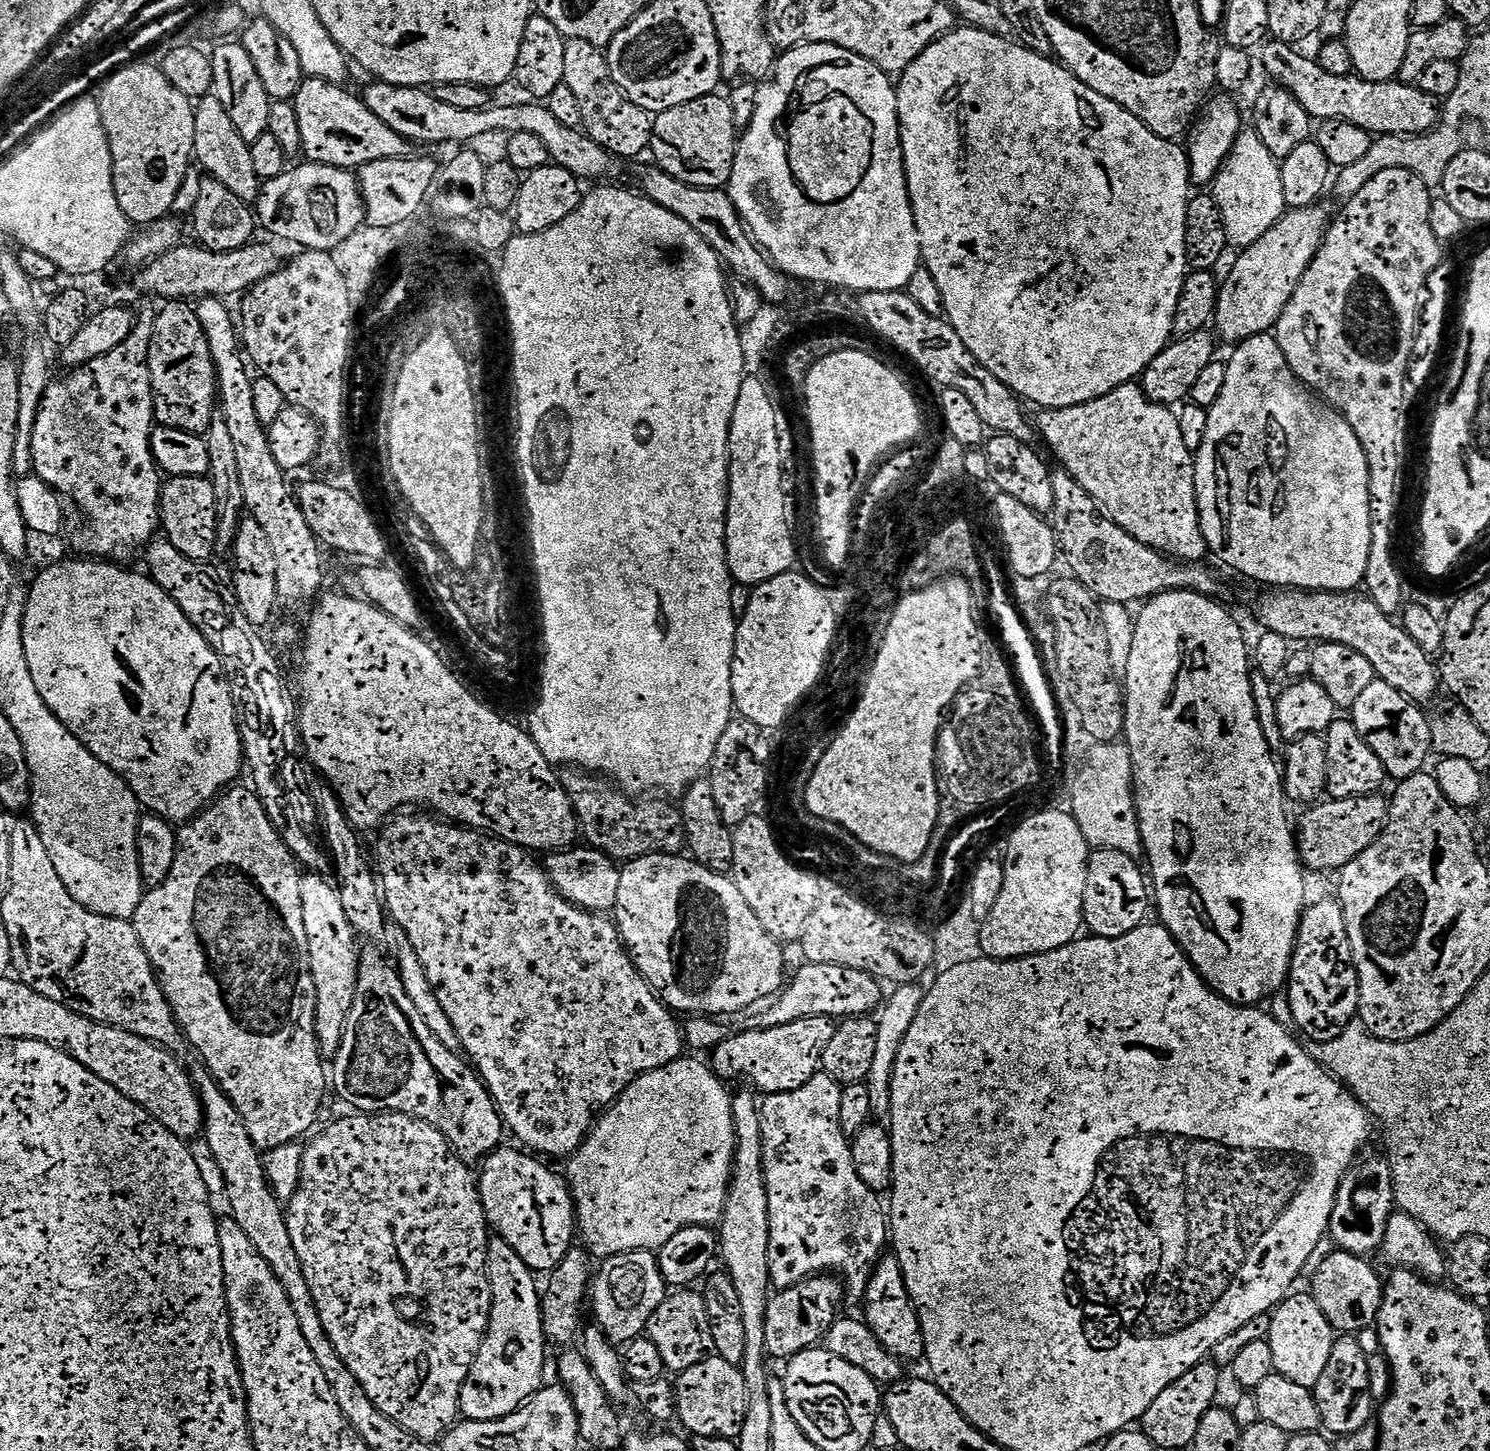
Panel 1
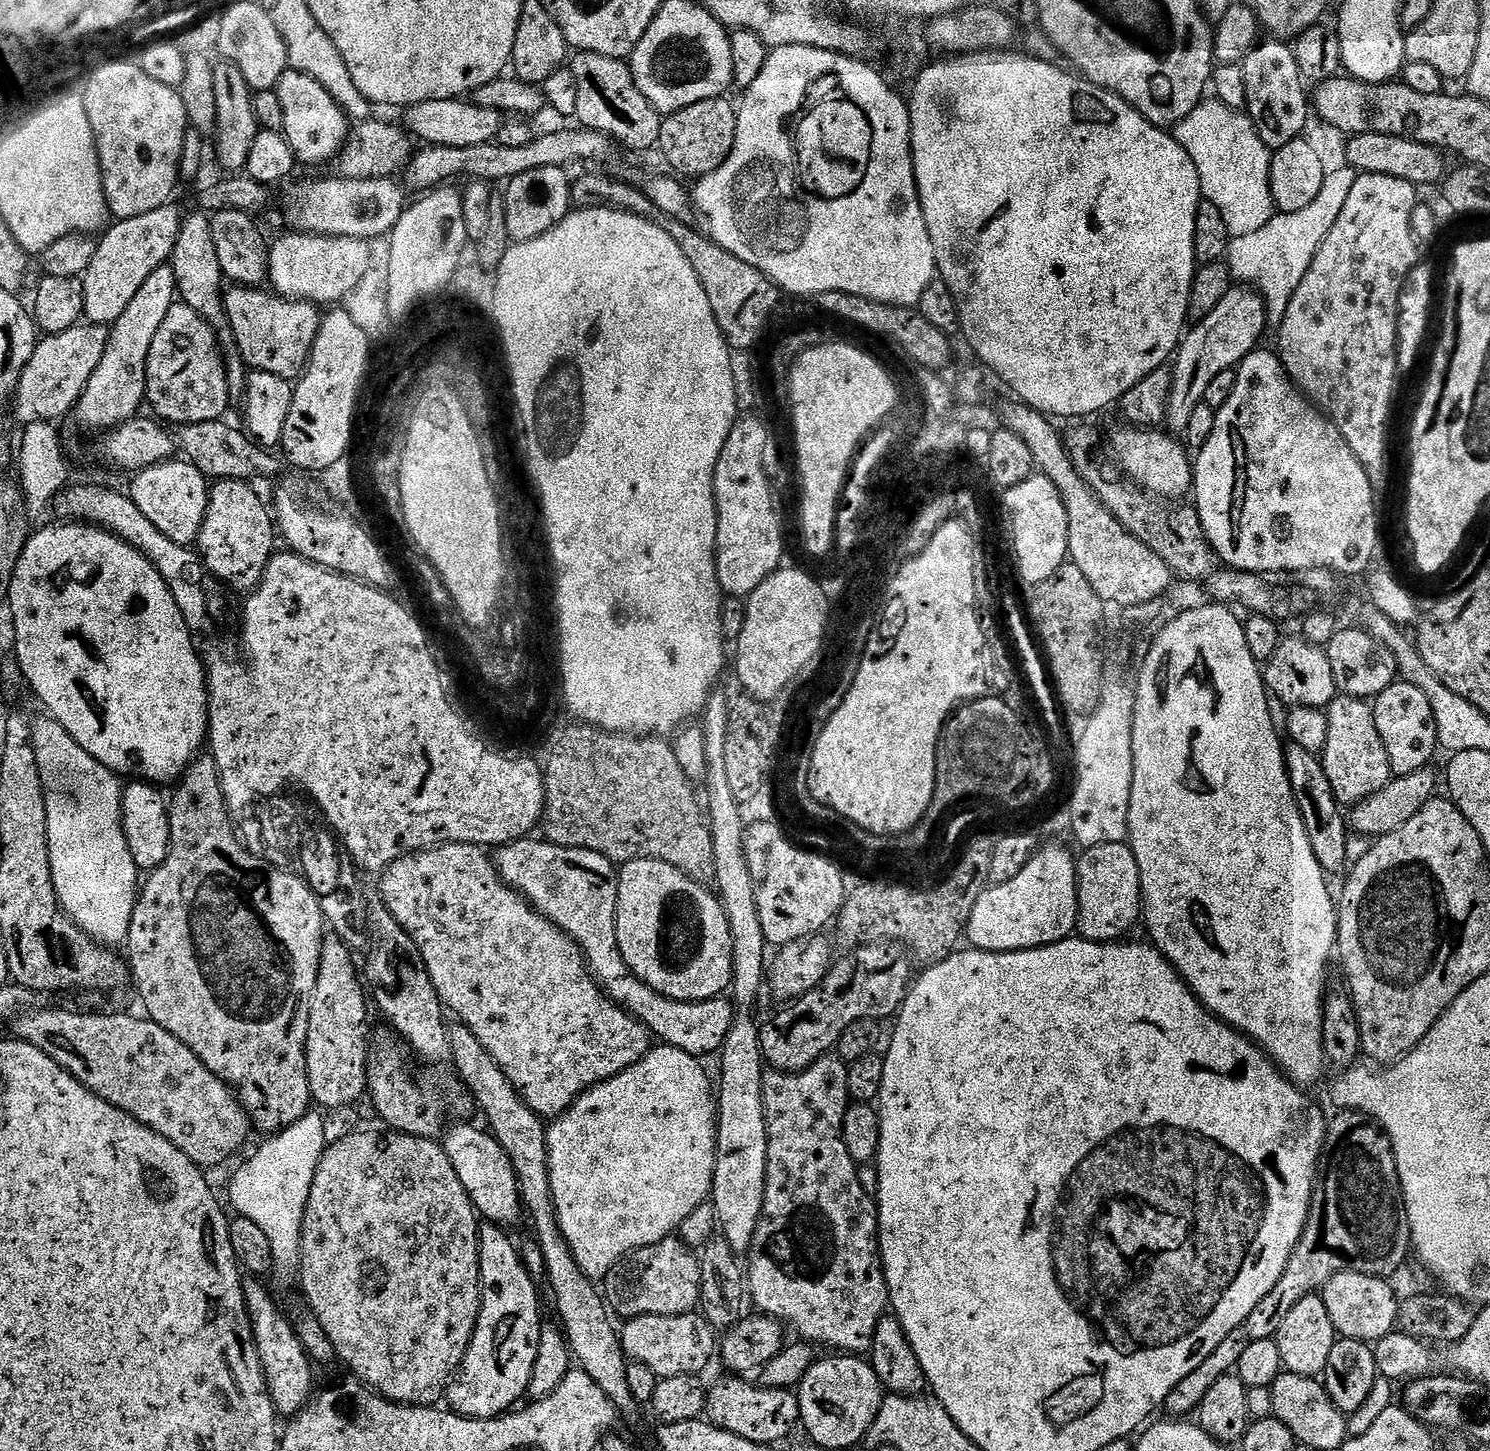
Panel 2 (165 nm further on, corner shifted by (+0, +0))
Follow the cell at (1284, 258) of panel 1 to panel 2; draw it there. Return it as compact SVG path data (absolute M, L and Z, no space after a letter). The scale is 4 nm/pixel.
M1233 286L1218 302L1218 307L1214 314L1210 314L1204 320L1195 325L1196 328L1183 337L1182 343L1174 356L1174 367L1172 368L1172 390L1170 392L1170 402L1168 403L1168 419L1166 428L1172 434L1184 434L1193 417L1194 410L1202 403L1205 403L1206 395L1212 388L1212 383L1219 378L1223 372L1231 373L1250 353L1257 351L1260 335L1264 328L1269 327L1268 309L1264 306L1264 299L1260 293L1248 286Z

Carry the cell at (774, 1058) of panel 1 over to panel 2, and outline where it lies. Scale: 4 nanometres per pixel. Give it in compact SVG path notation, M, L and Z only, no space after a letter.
M895 942L866 944L844 954L832 964L827 976L812 992L801 996L785 1012L780 1012L767 1025L760 1029L760 1045L769 1069L785 1074L807 1072L822 1057L829 1055L837 1047L843 1032L856 1022L863 1020L886 1021L887 1016L895 1017L908 997L910 985L914 980L909 953Z

